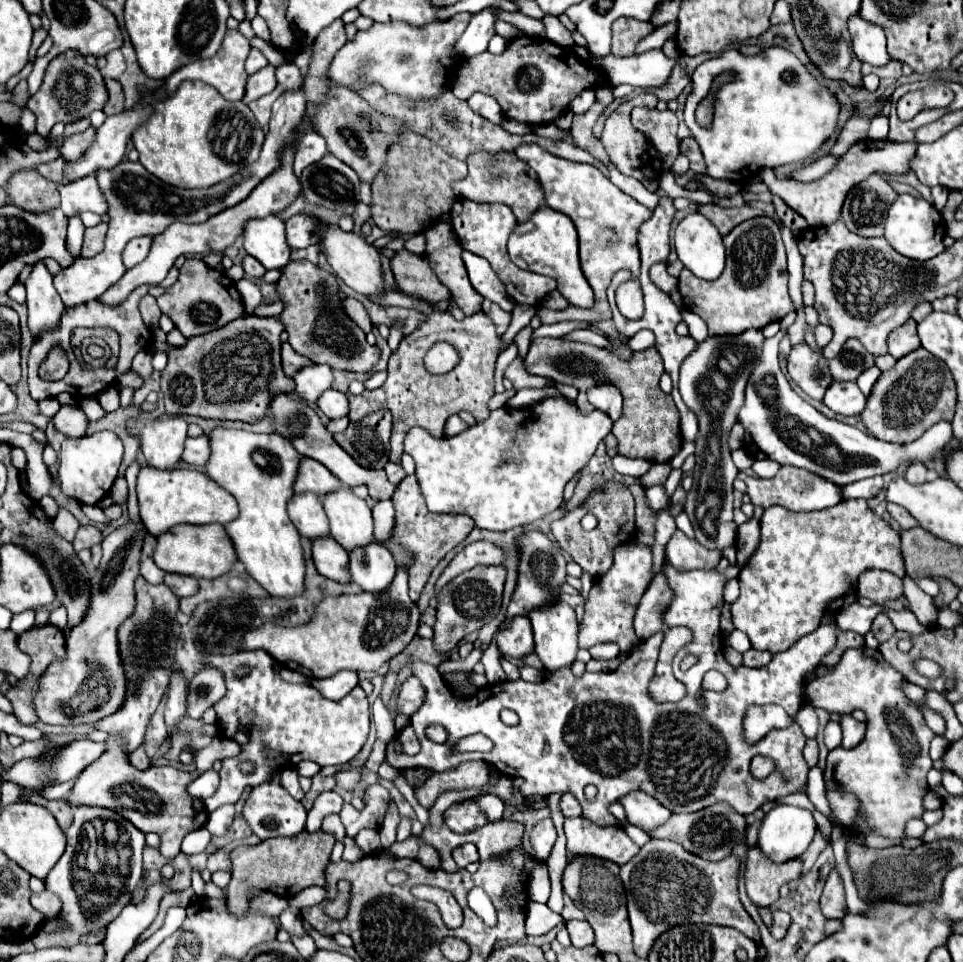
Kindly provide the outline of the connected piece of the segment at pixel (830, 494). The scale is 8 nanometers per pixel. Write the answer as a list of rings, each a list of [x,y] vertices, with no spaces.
[[[780,466],[778,474],[774,478],[762,480],[762,478],[747,476],[745,472],[739,471],[737,478],[746,482],[748,490],[746,494],[750,496],[754,506],[762,506],[762,508],[770,508],[770,506],[782,506],[786,510],[792,512],[812,512],[812,510],[824,510],[830,508],[834,504],[838,504],[842,500],[842,490],[840,486],[836,486],[834,482],[816,476],[804,468],[796,468],[796,466]]]

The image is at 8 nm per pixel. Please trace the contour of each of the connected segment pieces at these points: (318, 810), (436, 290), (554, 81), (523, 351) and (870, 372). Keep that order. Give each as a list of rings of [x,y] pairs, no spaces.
[[[322,792],[316,796],[314,804],[312,804],[312,810],[308,812],[308,822],[306,822],[306,830],[308,832],[316,832],[320,826],[322,826],[322,818],[328,816],[328,814],[334,814],[334,812],[340,812],[342,808],[342,798],[336,794],[336,792]]]
[[[404,250],[396,252],[390,262],[396,286],[402,294],[416,296],[432,304],[444,300],[444,284],[438,282],[424,256],[414,256]]]
[[[520,36],[508,42],[500,56],[474,56],[474,60],[462,64],[450,82],[450,90],[460,100],[468,100],[474,92],[488,94],[496,98],[506,118],[536,126],[556,120],[580,90],[596,88],[602,82],[604,76],[598,70],[588,68],[568,50],[544,38]]]
[[[526,326],[515,337],[515,340],[517,340],[517,345],[519,345],[519,356],[522,359],[524,359],[528,353],[532,332],[532,328],[530,326]]]
[[[868,368],[868,370],[864,370],[860,376],[858,376],[858,386],[860,386],[860,390],[862,390],[862,394],[864,396],[868,396],[870,394],[870,390],[872,390],[872,386],[876,384],[876,380],[878,380],[878,376],[880,376],[880,370],[878,368]]]

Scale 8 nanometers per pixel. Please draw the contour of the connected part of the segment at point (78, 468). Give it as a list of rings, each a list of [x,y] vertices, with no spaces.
[[[96,432],[84,438],[66,438],[62,442],[62,450],[58,456],[58,478],[60,490],[70,498],[76,500],[80,506],[94,506],[104,496],[108,496],[116,476],[118,466],[122,462],[122,442],[114,432]]]

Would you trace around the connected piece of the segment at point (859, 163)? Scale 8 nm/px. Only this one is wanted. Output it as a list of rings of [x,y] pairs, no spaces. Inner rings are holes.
[[[890,142],[890,152],[852,152],[852,154],[844,154],[840,156],[838,164],[820,180],[816,182],[782,182],[780,178],[774,176],[774,172],[770,168],[762,170],[760,176],[764,180],[764,184],[768,186],[768,190],[776,196],[780,196],[794,212],[798,212],[810,226],[828,226],[832,222],[836,222],[840,218],[840,208],[844,204],[844,198],[848,194],[848,190],[866,180],[872,172],[880,172],[880,174],[904,174],[910,170],[908,162],[916,152],[916,144],[906,142],[906,144],[898,144],[898,142]]]

